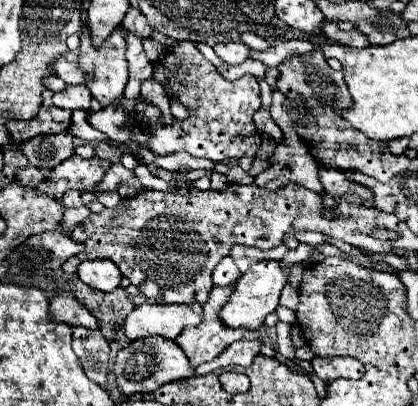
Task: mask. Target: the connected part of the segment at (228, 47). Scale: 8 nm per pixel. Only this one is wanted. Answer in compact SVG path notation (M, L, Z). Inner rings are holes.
M226 41L226 43L216 43L214 51L224 63L238 65L248 57L250 47L246 47L242 41Z

